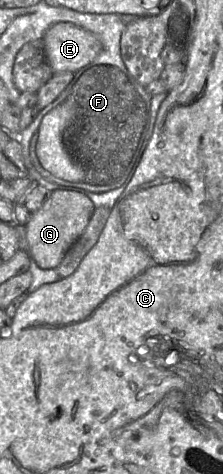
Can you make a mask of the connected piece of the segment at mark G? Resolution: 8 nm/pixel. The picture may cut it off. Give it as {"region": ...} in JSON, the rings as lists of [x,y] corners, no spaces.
{"region":[[[55,190],[50,199],[36,212],[26,224],[28,253],[41,269],[55,269],[66,252],[85,230],[94,212],[93,202],[82,193],[68,190]]]}

